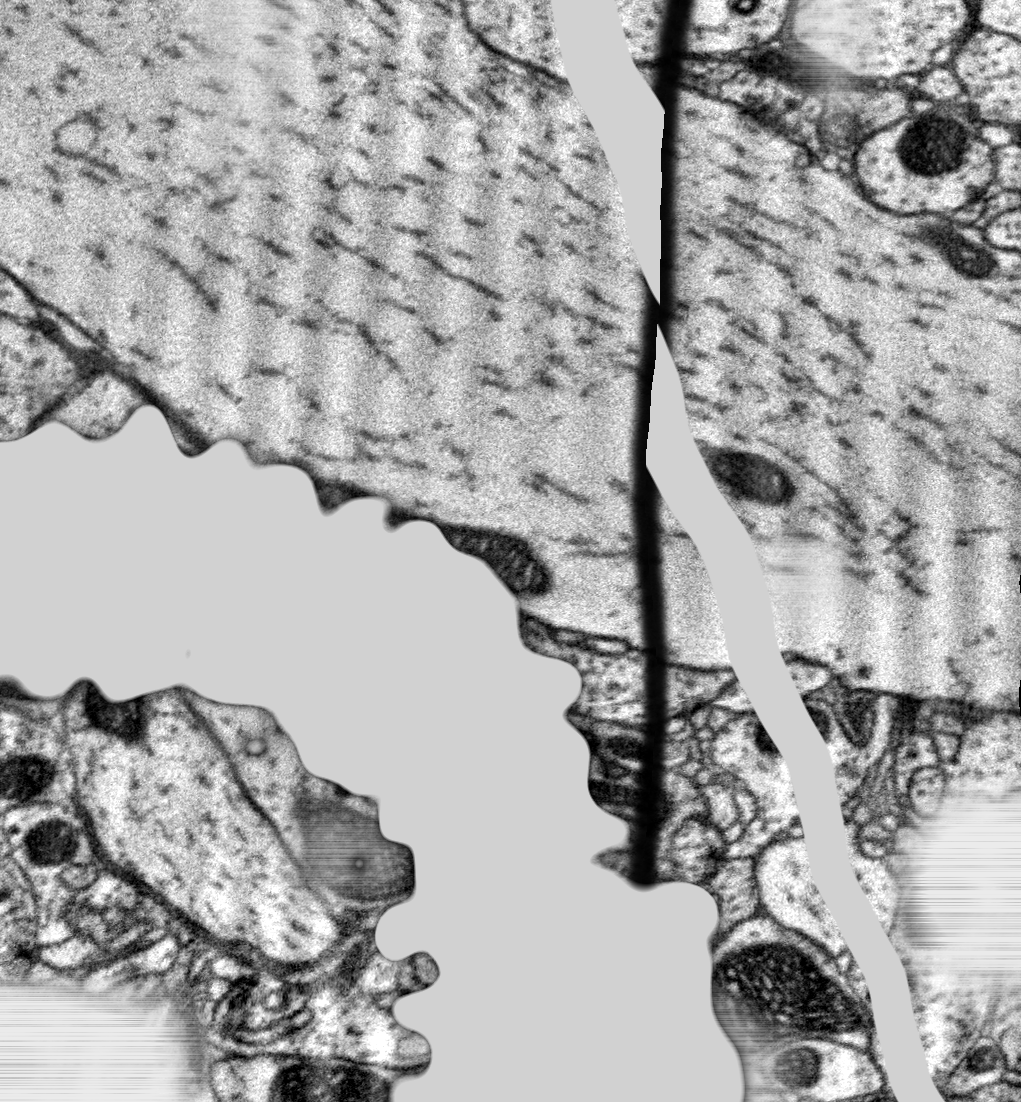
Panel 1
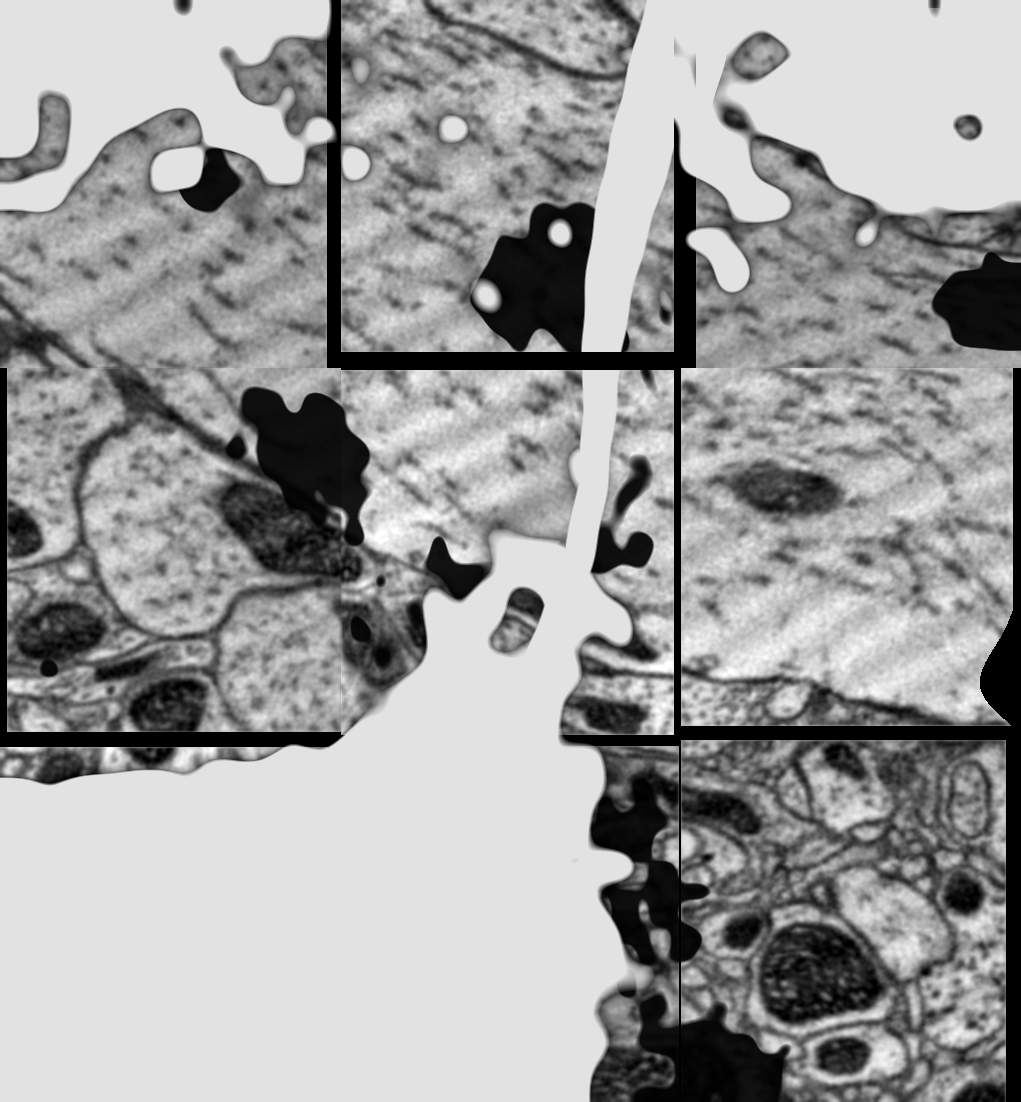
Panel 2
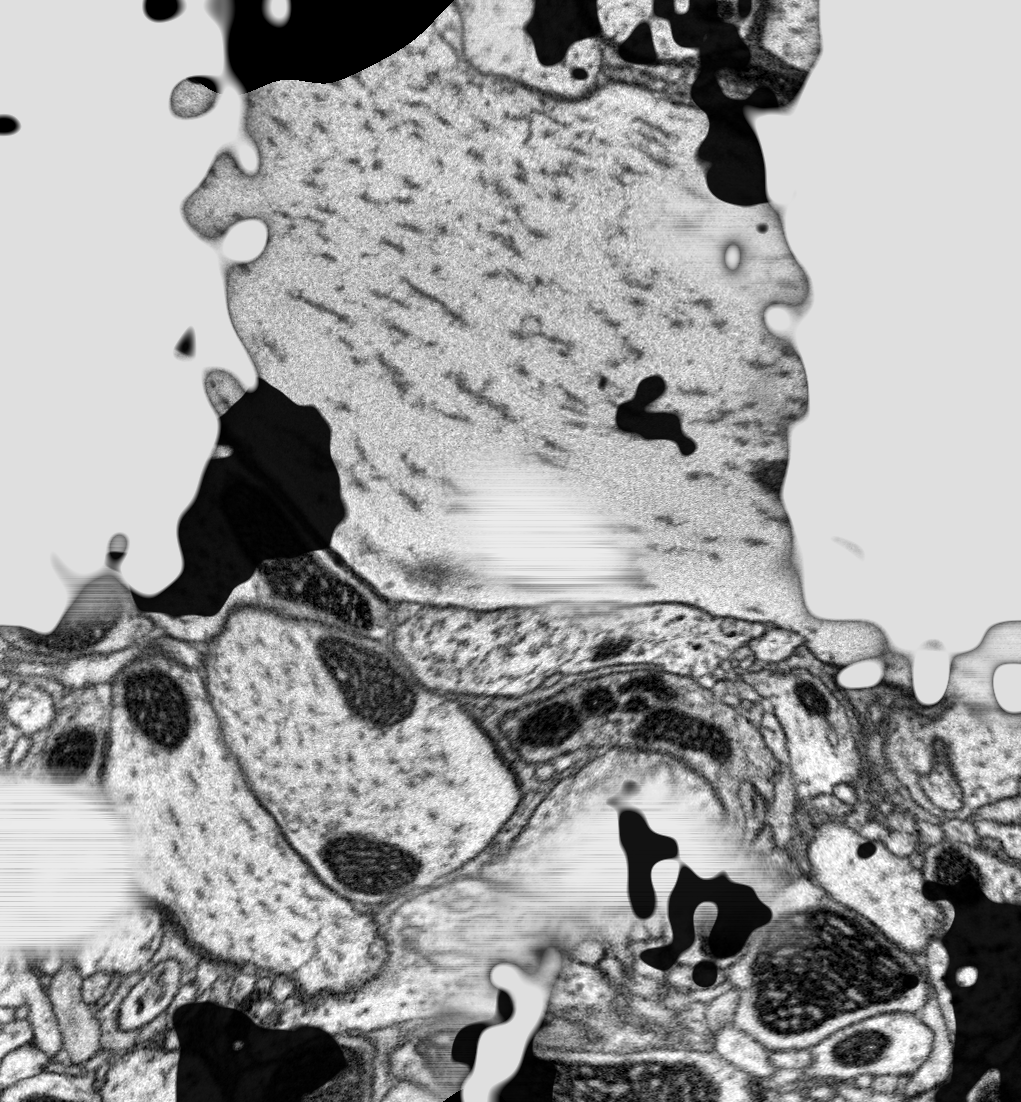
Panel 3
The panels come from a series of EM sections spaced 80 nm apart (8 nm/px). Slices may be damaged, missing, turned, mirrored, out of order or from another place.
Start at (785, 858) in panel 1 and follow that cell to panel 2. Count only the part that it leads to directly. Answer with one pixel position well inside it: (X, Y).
(904, 927)

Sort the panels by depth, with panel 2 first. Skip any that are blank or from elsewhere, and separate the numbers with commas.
2, 3, 1

